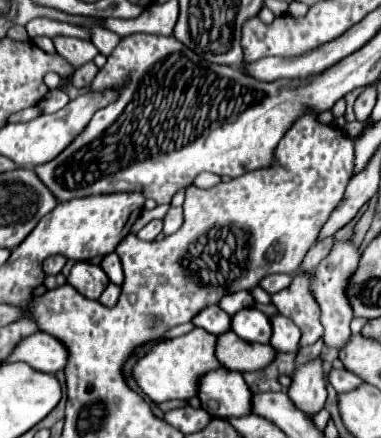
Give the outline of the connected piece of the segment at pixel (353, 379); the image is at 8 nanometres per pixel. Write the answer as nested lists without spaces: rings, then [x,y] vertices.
[[[341,368],[341,370],[331,370],[329,372],[329,382],[331,382],[331,386],[337,390],[337,392],[349,392],[351,388],[357,388],[359,384],[361,384],[361,380],[359,380],[359,376],[355,376],[353,372],[349,372],[349,370],[345,370],[345,368]]]

